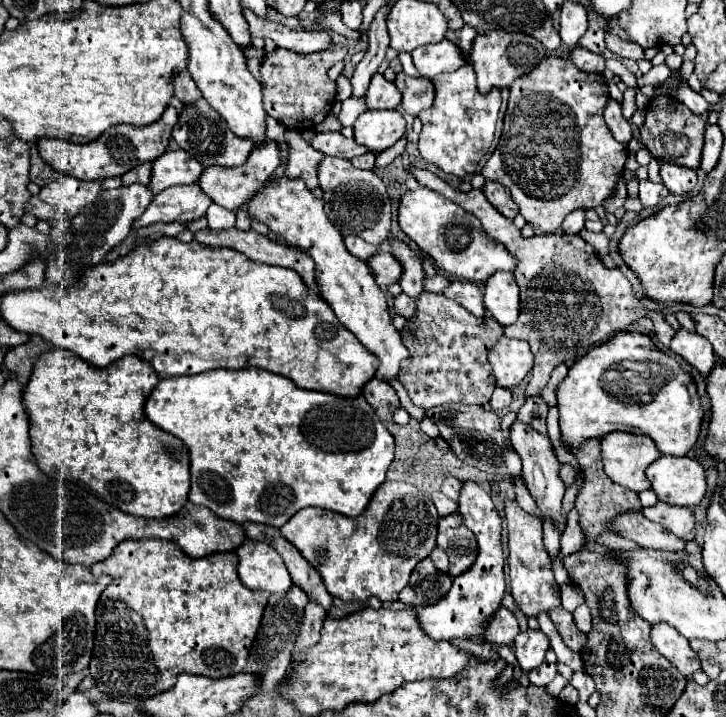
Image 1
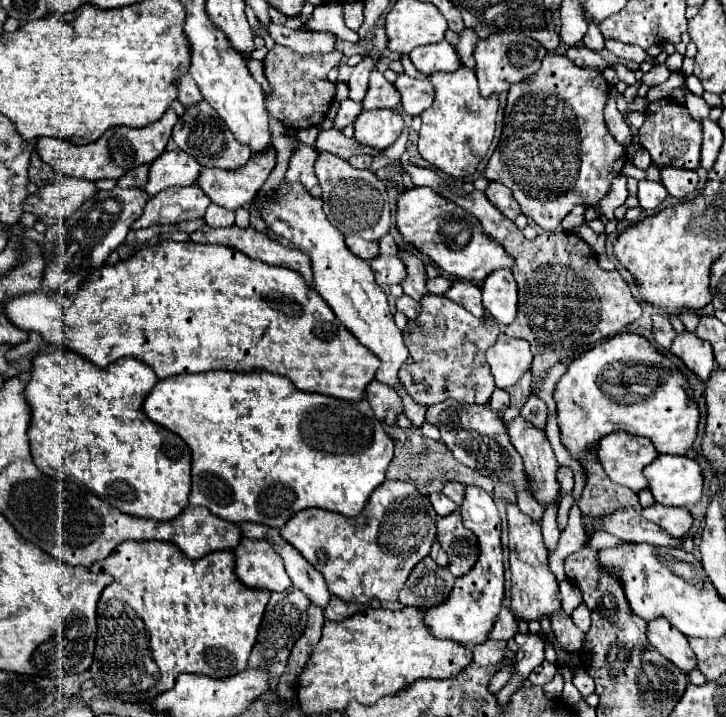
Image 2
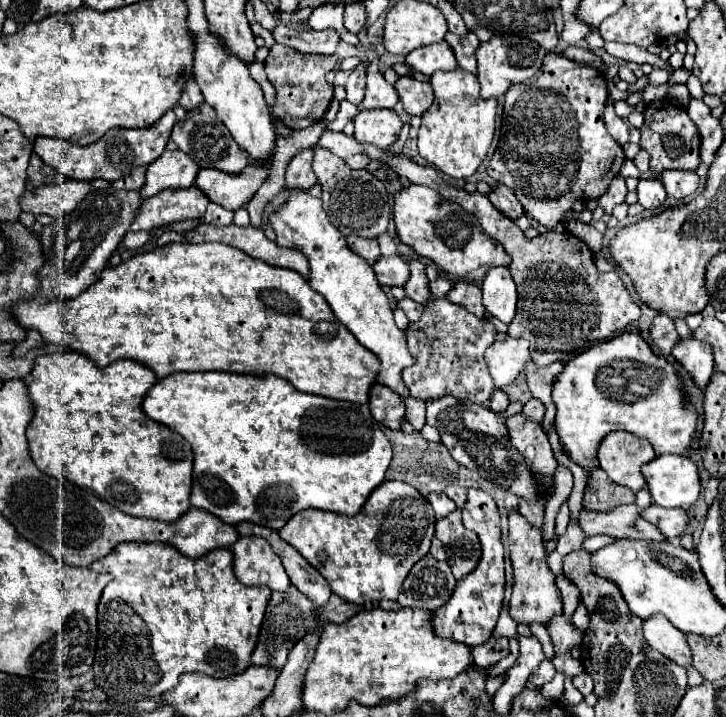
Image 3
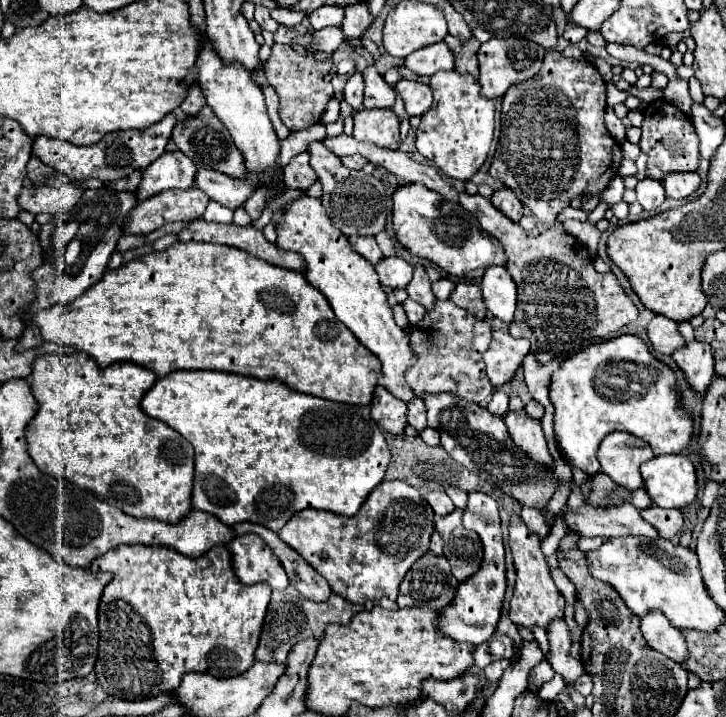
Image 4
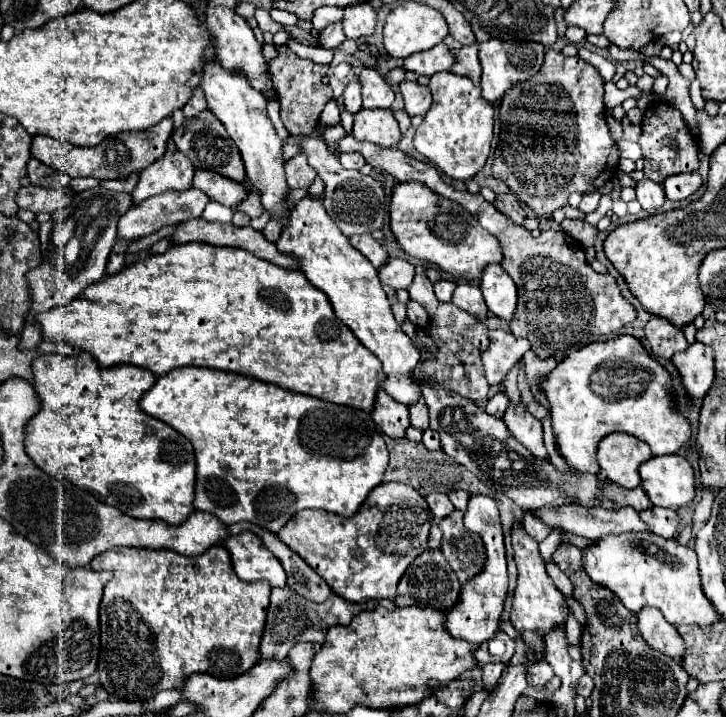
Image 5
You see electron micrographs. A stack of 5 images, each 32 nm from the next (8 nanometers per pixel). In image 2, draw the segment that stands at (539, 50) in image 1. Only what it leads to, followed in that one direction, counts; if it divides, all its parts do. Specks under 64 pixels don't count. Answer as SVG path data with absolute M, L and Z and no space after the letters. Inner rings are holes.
M500 32L500 34L492 34L488 40L480 40L474 50L480 94L486 98L492 94L506 92L518 80L526 80L526 76L532 76L540 68L544 56L546 56L546 48L542 48L542 44L530 38L520 38L516 34Z

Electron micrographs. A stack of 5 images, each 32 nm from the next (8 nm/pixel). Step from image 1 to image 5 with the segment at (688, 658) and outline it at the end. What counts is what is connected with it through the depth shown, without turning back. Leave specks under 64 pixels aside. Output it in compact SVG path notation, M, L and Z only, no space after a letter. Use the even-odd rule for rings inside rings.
M642 608L642 612L636 614L636 624L642 634L642 638L656 650L672 656L674 660L682 658L682 638L676 632L670 622L662 618L662 614L656 608Z

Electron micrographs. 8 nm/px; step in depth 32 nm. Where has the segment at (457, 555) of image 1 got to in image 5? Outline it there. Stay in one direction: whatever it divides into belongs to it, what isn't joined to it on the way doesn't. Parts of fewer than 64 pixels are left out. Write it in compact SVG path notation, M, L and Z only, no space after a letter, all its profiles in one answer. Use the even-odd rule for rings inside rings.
M454 510L450 516L442 518L438 526L442 530L442 554L450 562L458 580L466 584L484 568L486 548L482 538L464 528L460 510Z

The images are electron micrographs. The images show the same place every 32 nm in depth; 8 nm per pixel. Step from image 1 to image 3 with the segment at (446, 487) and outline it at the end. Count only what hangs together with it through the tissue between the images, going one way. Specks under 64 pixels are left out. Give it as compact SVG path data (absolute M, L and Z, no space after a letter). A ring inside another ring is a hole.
M448 486L444 492L446 492L448 498L452 498L456 502L458 508L464 506L464 502L466 502L466 488L462 488L462 486Z

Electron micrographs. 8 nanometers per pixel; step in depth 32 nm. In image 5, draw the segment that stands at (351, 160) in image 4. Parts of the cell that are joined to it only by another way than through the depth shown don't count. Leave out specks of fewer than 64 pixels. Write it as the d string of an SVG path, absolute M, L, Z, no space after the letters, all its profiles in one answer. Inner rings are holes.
M344 152L344 154L340 154L340 164L342 164L344 168L350 168L350 170L360 170L366 162L362 160L362 156L360 156L360 154Z

